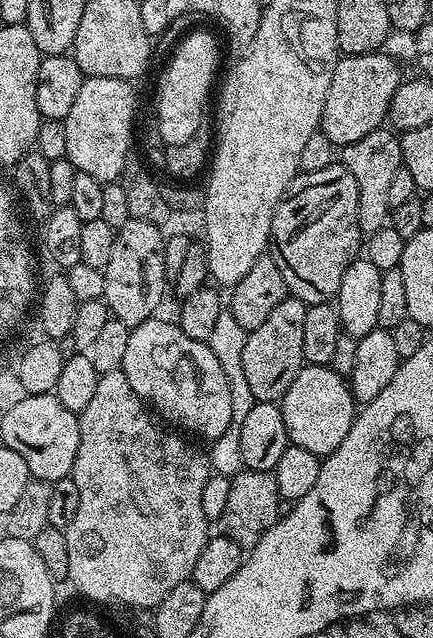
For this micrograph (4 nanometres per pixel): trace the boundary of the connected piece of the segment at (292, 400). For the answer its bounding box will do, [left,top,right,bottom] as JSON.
[279,364,355,458]

